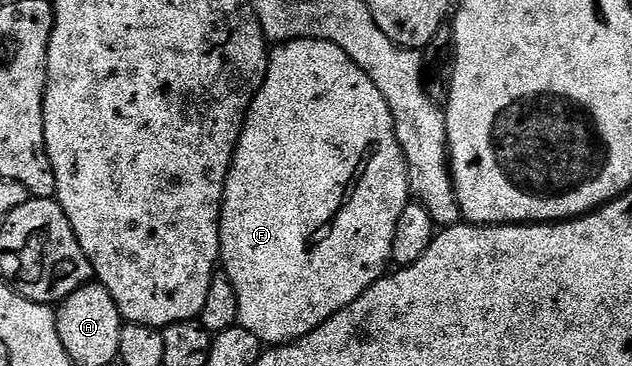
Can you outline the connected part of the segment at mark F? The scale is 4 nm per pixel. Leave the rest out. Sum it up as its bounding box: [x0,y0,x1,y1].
[219,38,409,348]

